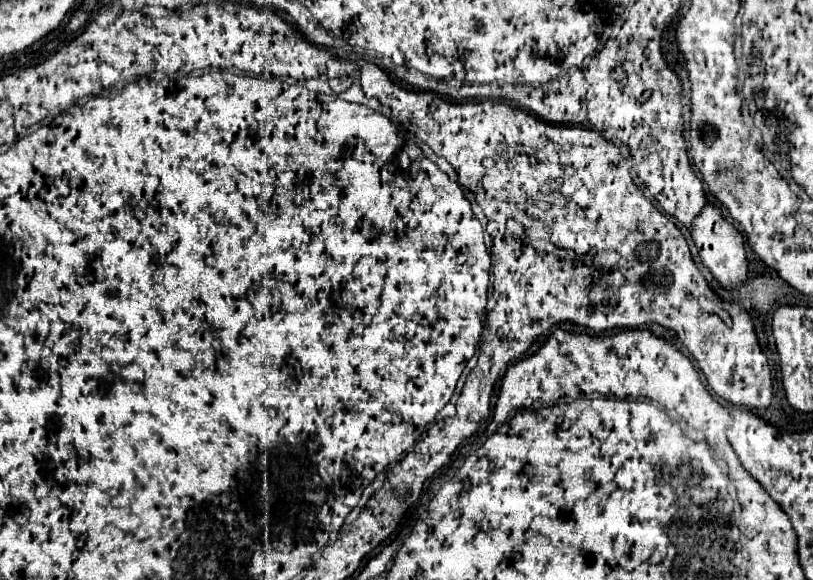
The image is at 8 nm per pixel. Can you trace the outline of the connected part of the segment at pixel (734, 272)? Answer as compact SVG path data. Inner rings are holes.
M710 201L704 203L704 209L696 215L696 219L692 221L692 229L690 235L700 251L702 263L712 271L714 279L724 287L724 289L738 289L744 281L746 281L746 251L744 251L744 237L742 233L732 227L720 213L720 209L716 205L712 205Z

